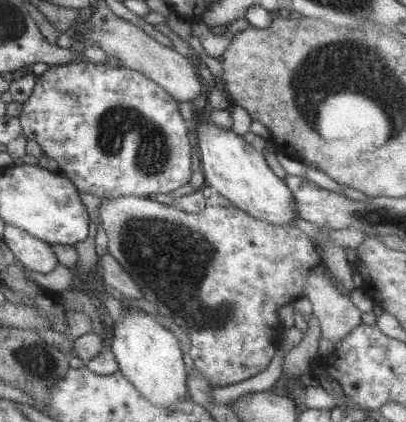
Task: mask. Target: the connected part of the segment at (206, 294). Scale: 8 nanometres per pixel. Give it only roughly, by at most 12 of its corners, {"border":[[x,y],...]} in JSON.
{"border":[[214,192],[107,197],[107,252],[213,387],[257,375],[310,300],[362,313],[317,247]]}

